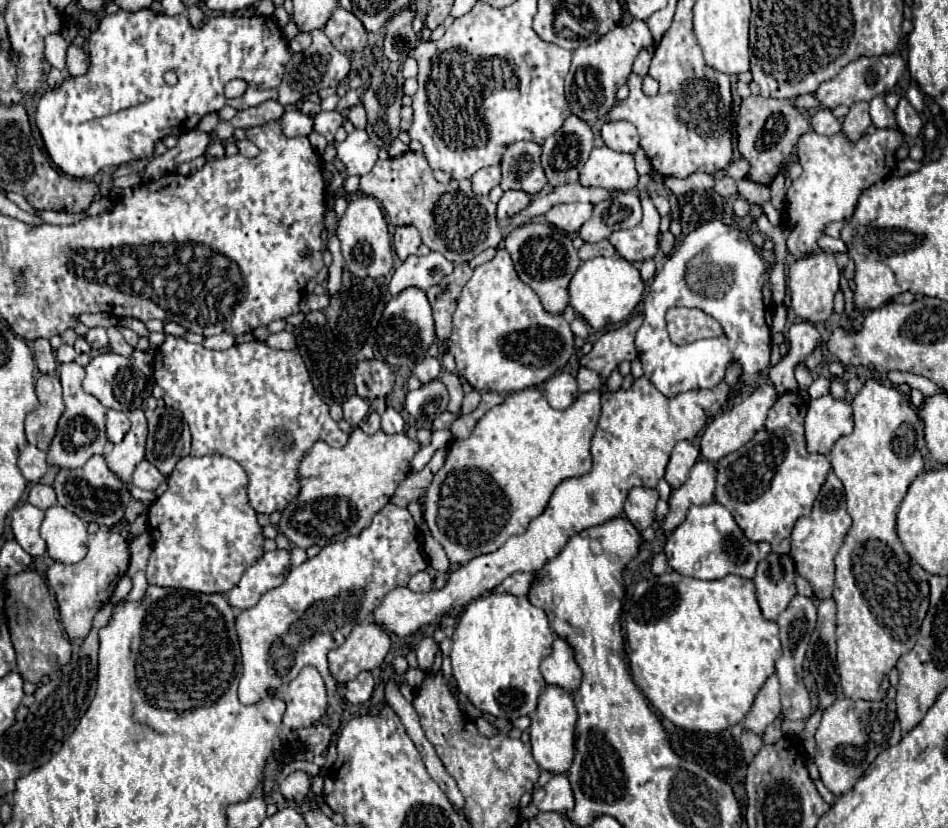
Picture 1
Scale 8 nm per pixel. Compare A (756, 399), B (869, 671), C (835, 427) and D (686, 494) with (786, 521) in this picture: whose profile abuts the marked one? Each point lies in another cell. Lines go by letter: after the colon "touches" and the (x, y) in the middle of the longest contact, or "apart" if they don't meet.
A: touches (740, 447)
B: touches (829, 461)
C: touches (818, 452)
D: touches (715, 481)

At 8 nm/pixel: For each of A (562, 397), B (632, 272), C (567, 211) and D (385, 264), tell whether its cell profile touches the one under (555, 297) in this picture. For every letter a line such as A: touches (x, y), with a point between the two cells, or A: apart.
A: apart
B: touches (569, 283)
C: touches (558, 228)
D: apart

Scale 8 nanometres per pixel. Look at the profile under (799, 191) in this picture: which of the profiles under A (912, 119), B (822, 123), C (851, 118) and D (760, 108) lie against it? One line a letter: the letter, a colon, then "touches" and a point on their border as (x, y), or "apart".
A: touches (902, 132)
B: touches (825, 134)
C: touches (850, 137)
D: touches (798, 139)

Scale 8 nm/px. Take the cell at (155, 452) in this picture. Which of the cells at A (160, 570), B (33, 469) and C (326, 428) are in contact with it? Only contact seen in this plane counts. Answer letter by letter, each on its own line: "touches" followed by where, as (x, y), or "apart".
A: touches (176, 463)
B: apart
C: touches (187, 425)

